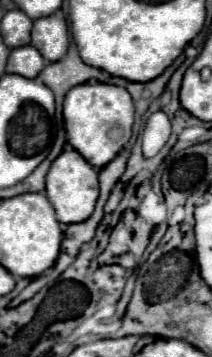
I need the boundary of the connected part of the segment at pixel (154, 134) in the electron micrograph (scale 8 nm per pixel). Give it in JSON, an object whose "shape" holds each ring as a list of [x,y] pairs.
{"shape":[[[164,111],[152,113],[150,119],[146,121],[146,127],[144,127],[144,133],[142,133],[142,153],[144,153],[144,157],[158,155],[158,151],[166,145],[171,131],[170,119],[166,117]]]}

